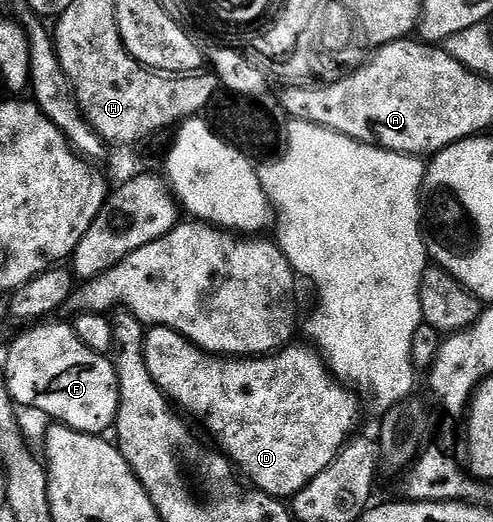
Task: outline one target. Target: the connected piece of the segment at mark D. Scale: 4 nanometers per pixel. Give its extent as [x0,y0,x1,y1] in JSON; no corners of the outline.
[144,327,360,501]

